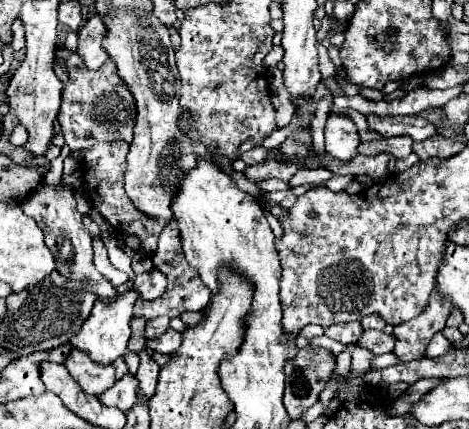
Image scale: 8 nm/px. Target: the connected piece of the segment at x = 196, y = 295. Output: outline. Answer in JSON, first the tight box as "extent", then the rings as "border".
{"extent":[135,219,211,321],"border":[[[175,219],[171,223],[167,223],[167,227],[161,231],[159,247],[153,253],[153,263],[155,263],[155,267],[159,271],[163,271],[167,275],[169,283],[167,283],[165,295],[161,295],[159,299],[155,299],[155,301],[137,301],[135,317],[145,317],[149,321],[149,319],[167,315],[167,317],[173,319],[173,317],[181,317],[187,311],[203,311],[209,305],[211,291],[205,287],[205,283],[201,283],[199,275],[185,263],[183,245],[181,245],[181,233],[179,233],[179,225],[177,225]]]}

